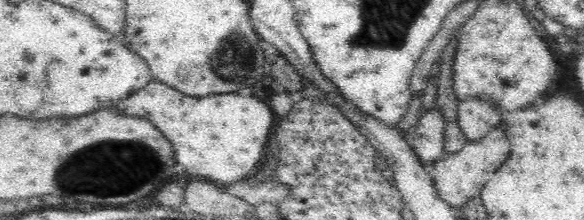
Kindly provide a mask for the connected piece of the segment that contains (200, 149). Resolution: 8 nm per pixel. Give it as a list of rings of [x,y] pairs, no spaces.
[[[148,83],[142,91],[121,99],[116,104],[118,113],[141,117],[154,124],[156,129],[162,131],[162,135],[172,143],[174,147],[174,157],[180,165],[184,165],[186,173],[192,177],[204,177],[200,181],[210,181],[212,183],[249,183],[244,181],[252,177],[252,169],[262,157],[264,143],[268,139],[268,133],[272,131],[270,125],[277,122],[276,117],[272,117],[271,107],[263,97],[252,97],[252,95],[232,95],[232,93],[222,93],[222,95],[210,95],[210,97],[190,97],[174,87],[164,85],[164,83]]]

